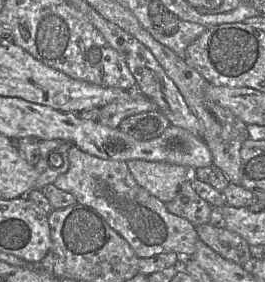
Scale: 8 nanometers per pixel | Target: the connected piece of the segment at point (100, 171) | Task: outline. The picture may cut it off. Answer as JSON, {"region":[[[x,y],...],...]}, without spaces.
{"region":[[[61,139],[40,140],[40,155],[48,158],[62,146],[68,152],[69,168],[53,184],[73,194],[77,203],[99,213],[106,223],[128,242],[139,258],[174,252],[182,259],[190,258],[194,254],[200,240],[195,226],[187,219],[169,212],[162,201],[139,186],[125,161],[99,158],[80,150],[74,143]]]}

